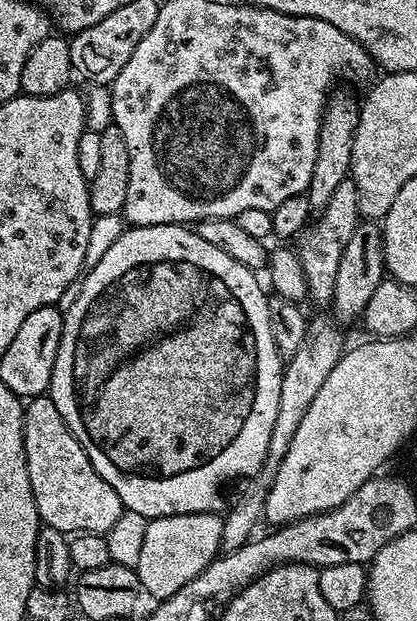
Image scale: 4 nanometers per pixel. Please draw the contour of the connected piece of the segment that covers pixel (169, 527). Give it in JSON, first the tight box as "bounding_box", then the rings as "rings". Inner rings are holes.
{"bounding_box":[135,516,203,601],"rings":[[[162,516],[150,521],[145,530],[145,542],[141,546],[141,558],[135,571],[139,574],[142,591],[155,596],[156,601],[167,600],[181,590],[190,580],[203,573],[203,536],[189,516]]]}

